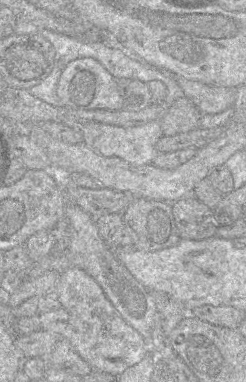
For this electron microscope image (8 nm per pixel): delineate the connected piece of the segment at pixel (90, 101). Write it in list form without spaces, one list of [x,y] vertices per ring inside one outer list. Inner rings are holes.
[[[79,58],[64,68],[58,85],[57,95],[61,106],[79,110],[122,110],[123,99],[118,90],[117,80],[94,58]]]

